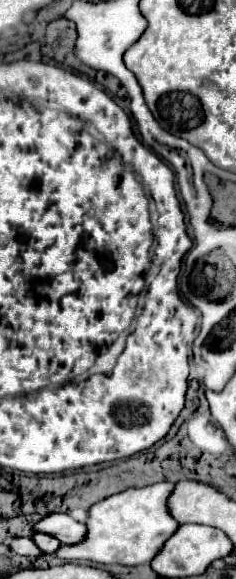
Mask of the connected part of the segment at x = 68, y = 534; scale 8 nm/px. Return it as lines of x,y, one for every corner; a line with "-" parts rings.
51,513
51,515
43,517
41,521
37,521
33,525
33,529
39,531
39,533
53,535
65,545
73,545
75,541
81,541
83,539
83,531
87,531
83,523
71,519
65,513

